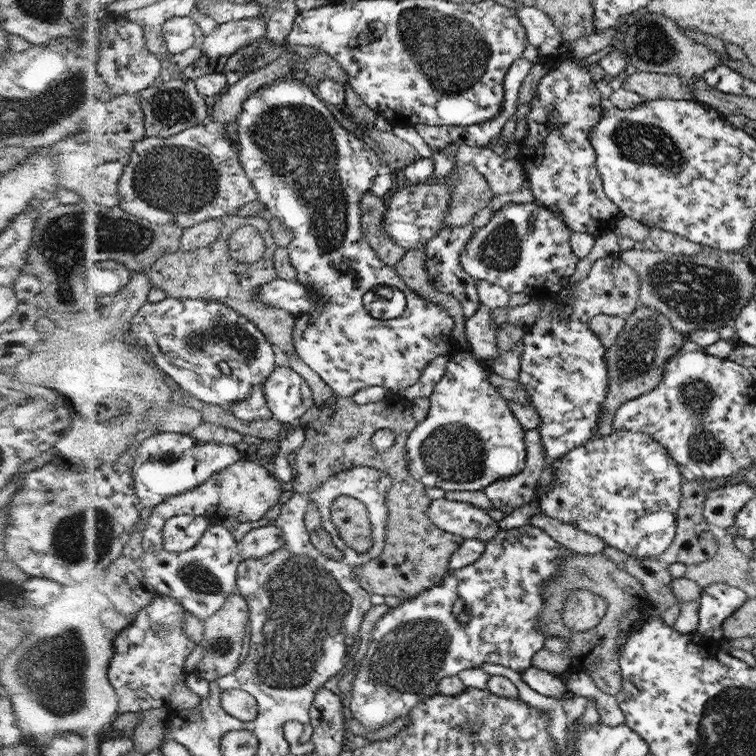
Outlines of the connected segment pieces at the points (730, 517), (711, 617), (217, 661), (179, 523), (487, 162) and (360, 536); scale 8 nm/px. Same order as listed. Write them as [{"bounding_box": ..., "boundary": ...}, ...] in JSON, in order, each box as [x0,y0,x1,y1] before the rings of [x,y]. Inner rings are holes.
[{"bounding_box":[704,482,754,528],"boundary":[[[745,482],[714,489],[705,500],[704,518],[718,528],[730,528],[736,522],[738,511],[754,495],[754,489]]]},{"bounding_box":[697,583,748,640],"boundary":[[[725,583],[712,584],[704,589],[699,600],[699,624],[697,632],[718,640],[722,636],[724,622],[733,617],[745,605],[748,596],[738,587]]]},{"bounding_box":[196,593,251,684],"boundary":[[[237,593],[230,596],[224,608],[206,622],[207,631],[204,637],[206,644],[202,645],[205,655],[196,670],[199,676],[209,681],[210,684],[220,683],[223,677],[230,677],[240,669],[240,664],[242,664],[240,656],[244,652],[244,642],[247,642],[246,634],[248,634],[248,626],[251,626],[251,617],[251,607],[247,598]]]},{"bounding_box":[165,516,210,552],"boundary":[[[175,516],[165,528],[165,548],[170,552],[188,552],[202,542],[210,527],[205,516]]]},{"bounding_box":[448,141,524,196],"boundary":[[[454,141],[448,147],[458,151],[453,158],[455,166],[472,164],[490,185],[493,196],[516,192],[524,184],[522,168],[516,159],[506,160],[497,149],[468,147],[458,145]]]},{"bounding_box":[333,495,373,552],"boundary":[[[350,495],[334,499],[333,524],[340,538],[356,552],[366,552],[373,543],[366,505]]]}]

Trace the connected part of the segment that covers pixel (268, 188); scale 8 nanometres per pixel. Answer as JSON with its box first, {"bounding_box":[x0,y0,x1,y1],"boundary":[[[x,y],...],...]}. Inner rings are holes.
{"bounding_box":[237,74,462,398],"boundary":[[[300,74],[281,76],[260,89],[247,100],[237,122],[241,162],[257,186],[261,202],[293,234],[288,250],[299,278],[319,292],[317,309],[299,317],[295,332],[297,354],[321,374],[339,398],[351,397],[357,390],[368,386],[384,387],[398,394],[420,381],[430,361],[446,355],[452,358],[462,348],[452,337],[454,319],[448,308],[411,291],[395,268],[383,263],[365,239],[360,230],[362,192],[372,188],[372,178],[380,172],[380,160],[376,152],[354,134],[348,134],[334,120],[334,112],[325,103],[324,99],[318,98],[312,83]],[[379,286],[397,288],[405,294],[407,305],[396,320],[382,321],[367,313],[363,296]]]}

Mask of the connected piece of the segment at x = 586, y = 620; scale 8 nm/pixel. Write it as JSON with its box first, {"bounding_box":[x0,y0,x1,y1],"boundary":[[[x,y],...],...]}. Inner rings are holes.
{"bounding_box":[562,590,608,631],"boundary":[[[576,590],[562,609],[562,620],[566,627],[575,631],[585,631],[597,626],[606,616],[608,603],[590,590]]]}

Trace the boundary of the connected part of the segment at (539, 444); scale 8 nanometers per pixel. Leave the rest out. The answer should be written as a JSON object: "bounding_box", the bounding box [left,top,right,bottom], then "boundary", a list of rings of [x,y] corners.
{"bounding_box":[483,429,546,516],"boundary":[[[539,429],[526,430],[525,442],[527,445],[525,468],[517,475],[493,482],[483,490],[490,502],[493,502],[493,508],[502,510],[505,516],[533,501],[544,475],[546,451]]]}

